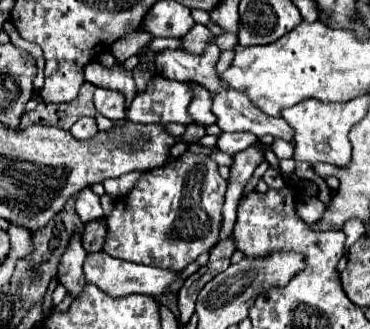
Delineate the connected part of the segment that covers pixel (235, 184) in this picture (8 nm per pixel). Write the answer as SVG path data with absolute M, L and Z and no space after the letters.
M250 146L238 154L234 154L234 166L232 176L230 176L230 184L228 184L228 192L226 192L226 200L224 200L224 220L222 220L222 234L220 240L228 238L232 234L232 226L236 222L236 202L240 202L240 194L246 186L246 182L250 180L252 172L256 170L256 166L260 166L264 162L264 152L262 148Z

